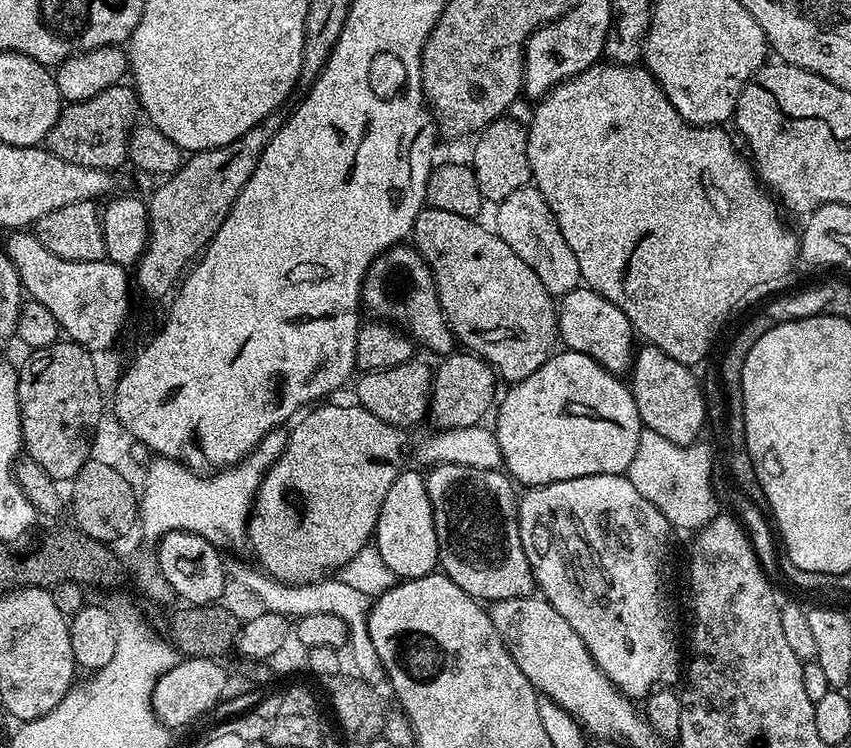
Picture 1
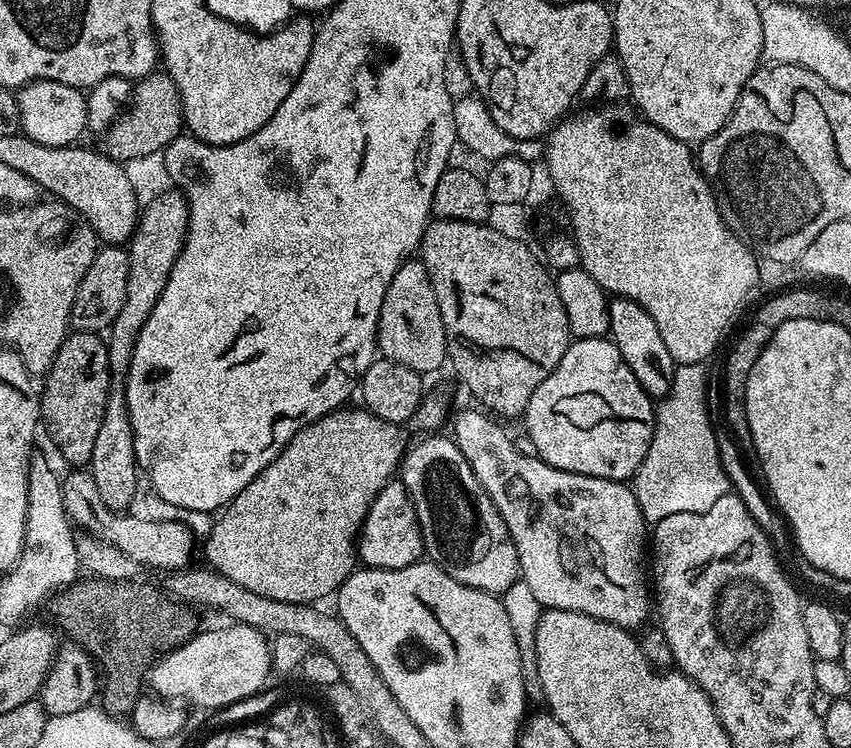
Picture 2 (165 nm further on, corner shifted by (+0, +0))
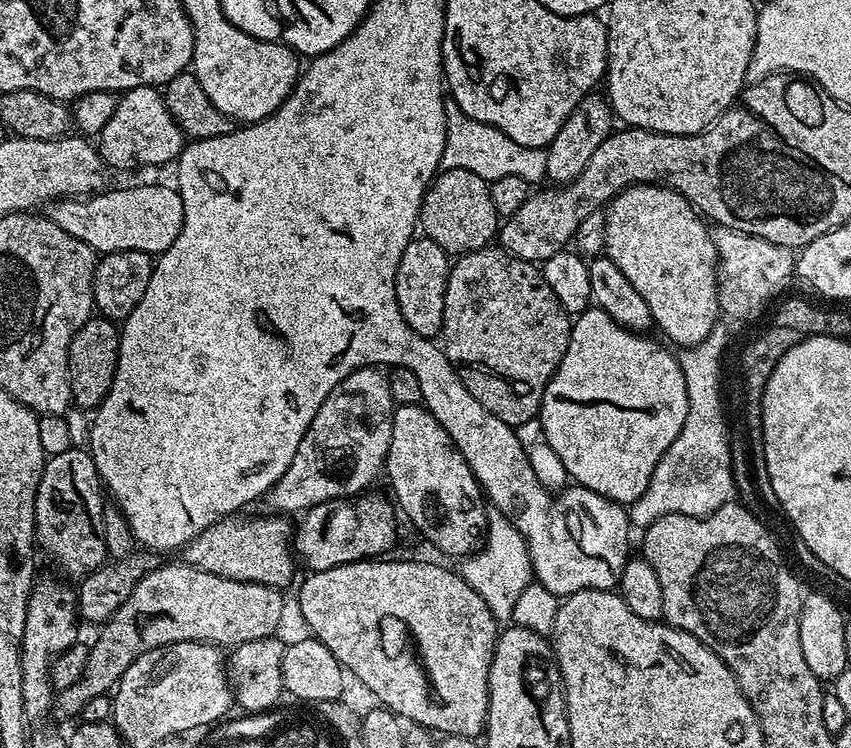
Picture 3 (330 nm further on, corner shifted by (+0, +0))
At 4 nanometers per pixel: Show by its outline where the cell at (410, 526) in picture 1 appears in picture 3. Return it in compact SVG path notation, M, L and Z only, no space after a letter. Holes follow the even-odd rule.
M372 494L327 500L306 509L295 521L290 547L295 559L303 567L305 564L309 573L330 570L334 566L353 564L359 560L384 558L391 553L388 551L396 544L397 509L387 495L368 495Z

